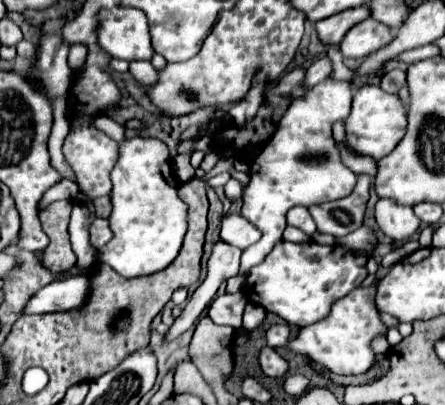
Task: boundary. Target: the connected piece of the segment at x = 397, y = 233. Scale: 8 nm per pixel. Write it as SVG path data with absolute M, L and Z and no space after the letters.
M388 199L378 201L376 221L378 221L378 227L394 241L408 241L418 231L418 225L420 225L420 219L414 215L412 207L400 205Z

